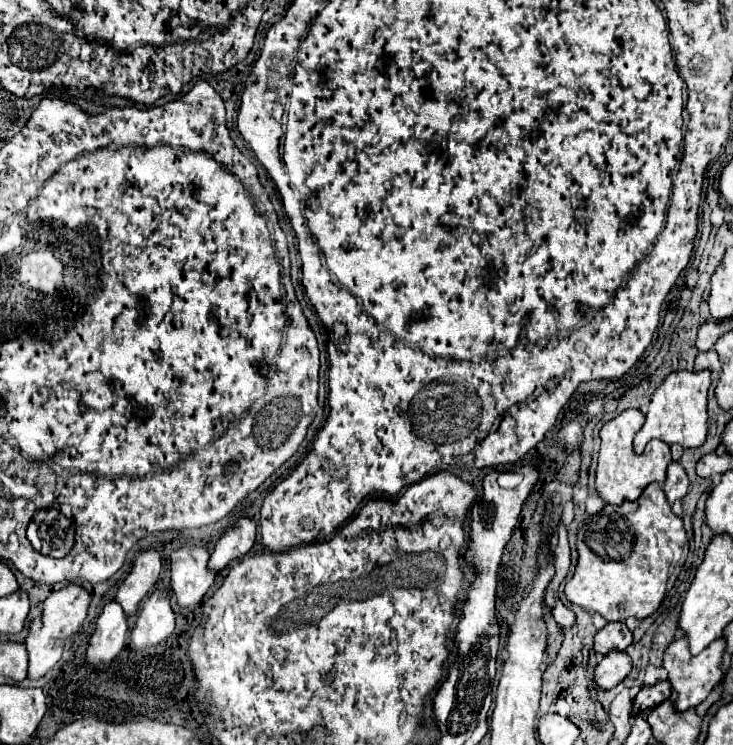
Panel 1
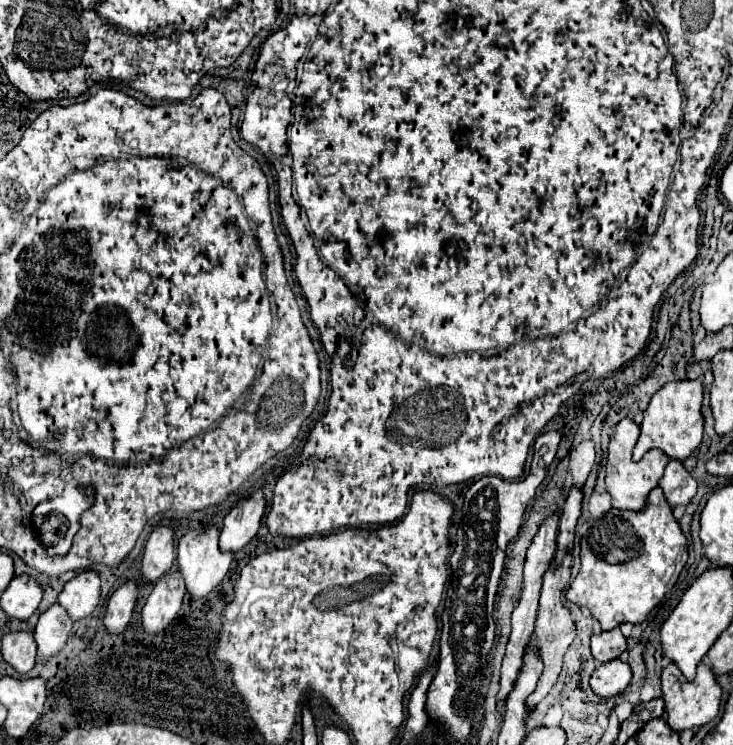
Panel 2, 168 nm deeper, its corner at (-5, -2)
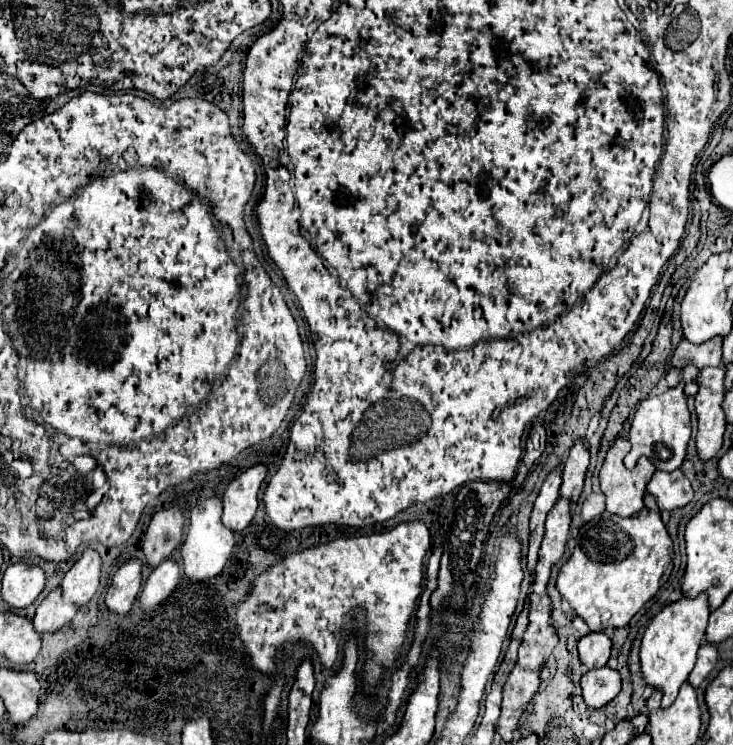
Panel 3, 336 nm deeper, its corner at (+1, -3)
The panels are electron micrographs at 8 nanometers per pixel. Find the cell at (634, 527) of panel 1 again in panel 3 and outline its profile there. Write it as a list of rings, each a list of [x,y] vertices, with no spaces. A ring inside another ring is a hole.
[[[646,494],[644,508],[630,518],[602,512],[586,522],[580,532],[574,552],[560,568],[556,588],[592,632],[602,632],[608,626],[626,626],[630,618],[658,592],[672,560],[672,538],[660,520],[656,500]]]

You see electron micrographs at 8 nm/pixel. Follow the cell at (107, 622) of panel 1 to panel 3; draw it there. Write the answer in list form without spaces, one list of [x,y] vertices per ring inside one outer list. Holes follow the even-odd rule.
[[[128,558],[112,576],[112,584],[106,590],[106,606],[110,612],[126,614],[142,586],[142,560]]]

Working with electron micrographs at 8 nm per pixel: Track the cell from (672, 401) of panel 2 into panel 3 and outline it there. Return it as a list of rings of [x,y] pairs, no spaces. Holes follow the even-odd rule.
[[[680,382],[676,388],[670,388],[668,392],[660,396],[648,396],[638,404],[638,410],[632,416],[628,440],[632,444],[630,454],[624,458],[624,466],[630,470],[638,462],[640,456],[646,456],[652,460],[656,470],[678,470],[682,466],[682,460],[686,456],[686,446],[690,440],[690,410],[686,404],[684,384]]]

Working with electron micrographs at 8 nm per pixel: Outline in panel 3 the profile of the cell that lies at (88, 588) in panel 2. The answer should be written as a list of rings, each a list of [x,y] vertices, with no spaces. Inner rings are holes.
[[[88,546],[62,578],[66,602],[72,602],[76,606],[90,602],[100,584],[100,564],[100,554],[92,546]]]

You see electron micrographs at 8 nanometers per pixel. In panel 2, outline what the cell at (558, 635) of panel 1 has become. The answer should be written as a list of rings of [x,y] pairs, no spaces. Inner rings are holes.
[[[568,555],[562,565],[554,565],[546,571],[544,575],[544,585],[542,585],[542,595],[540,595],[540,609],[538,609],[538,619],[536,619],[536,635],[538,635],[538,649],[540,649],[540,657],[544,663],[544,671],[540,675],[540,681],[536,685],[536,691],[528,697],[528,707],[534,707],[538,701],[544,699],[544,695],[554,687],[558,673],[562,669],[562,657],[568,649],[568,645],[574,641],[576,637],[576,627],[574,621],[570,617],[570,611],[562,605],[562,597],[564,597],[564,589],[570,585],[570,567],[572,567],[572,557]]]

